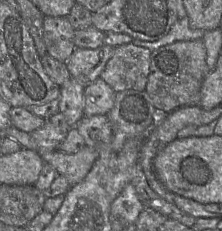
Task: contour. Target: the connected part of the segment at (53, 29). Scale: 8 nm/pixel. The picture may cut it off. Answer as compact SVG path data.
M44 16L43 40L46 52L60 62L66 63L73 51L75 30L68 17Z

